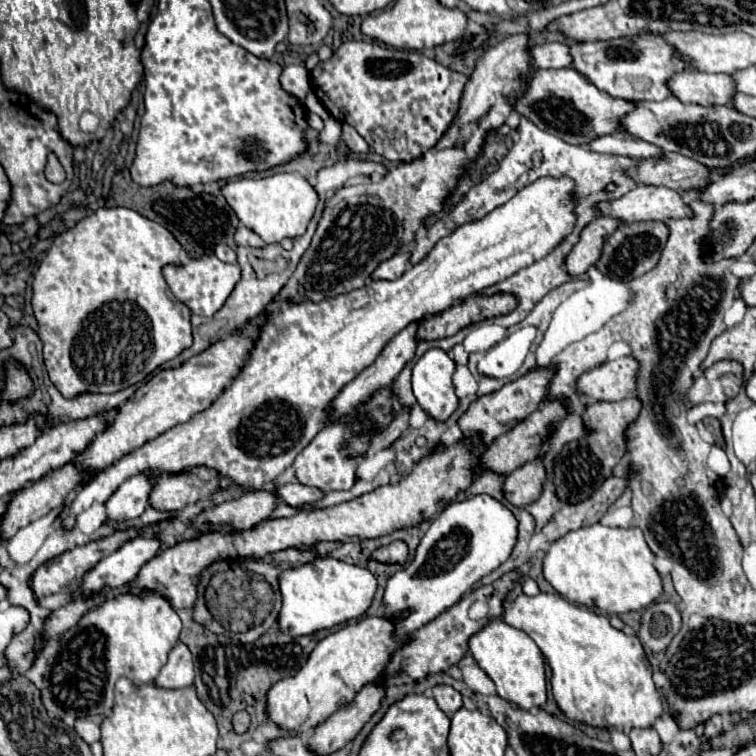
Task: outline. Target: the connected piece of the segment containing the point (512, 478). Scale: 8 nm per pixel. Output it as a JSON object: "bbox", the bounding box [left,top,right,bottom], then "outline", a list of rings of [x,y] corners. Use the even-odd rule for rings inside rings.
{"bbox":[503,458,545,506],"outline":[[[537,458],[535,462],[529,462],[527,466],[521,466],[519,470],[505,476],[503,494],[513,506],[527,506],[539,498],[543,480],[545,470],[541,460]]]}

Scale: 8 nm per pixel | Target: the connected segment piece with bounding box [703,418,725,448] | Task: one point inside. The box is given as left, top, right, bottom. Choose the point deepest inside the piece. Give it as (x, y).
(711, 424)

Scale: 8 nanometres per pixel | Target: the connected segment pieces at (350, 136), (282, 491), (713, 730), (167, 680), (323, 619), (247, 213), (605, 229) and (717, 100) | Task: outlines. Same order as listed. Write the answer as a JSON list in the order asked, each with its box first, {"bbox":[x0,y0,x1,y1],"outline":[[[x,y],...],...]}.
[{"bbox":[343,124,369,154],"outline":[[[343,124],[343,142],[349,146],[351,152],[369,154],[369,144],[357,134],[357,130],[351,130],[351,126],[347,124]]]},{"bbox":[277,482,323,506],"outline":[[[289,482],[289,484],[283,484],[279,486],[277,490],[277,496],[289,504],[289,506],[311,506],[315,504],[317,500],[323,498],[323,492],[319,488],[311,488],[311,486],[303,486],[299,482]]]},{"bbox":[705,716,723,738],"outline":[[[715,716],[711,720],[705,722],[705,736],[707,738],[713,738],[713,736],[719,736],[723,732],[723,726],[721,726],[721,716]]]},{"bbox":[155,644,195,690],"outline":[[[177,644],[169,652],[167,664],[161,668],[159,676],[155,678],[155,686],[169,688],[169,690],[187,688],[193,684],[193,678],[195,678],[195,668],[193,668],[191,652],[187,650],[187,646]]]},{"bbox":[279,558,377,636],"outline":[[[317,558],[313,564],[285,570],[279,576],[279,588],[283,596],[283,608],[279,612],[281,632],[303,636],[361,618],[373,602],[377,580],[367,568],[351,566],[333,558]]]},{"bbox":[223,174,319,244],"outline":[[[275,174],[271,178],[241,178],[223,186],[223,196],[235,210],[241,224],[257,232],[267,244],[281,242],[285,238],[303,236],[309,220],[319,204],[317,190],[301,174]]]},{"bbox":[565,216,619,276],"outline":[[[597,216],[593,218],[579,234],[579,242],[573,246],[573,250],[565,258],[565,270],[571,276],[579,276],[587,272],[589,266],[593,266],[599,258],[599,246],[603,246],[603,238],[619,226],[619,220],[611,216]]]},{"bbox":[667,70,735,104],"outline":[[[683,70],[669,78],[667,88],[685,104],[729,104],[735,94],[735,84],[729,74],[707,74],[701,70]]]}]

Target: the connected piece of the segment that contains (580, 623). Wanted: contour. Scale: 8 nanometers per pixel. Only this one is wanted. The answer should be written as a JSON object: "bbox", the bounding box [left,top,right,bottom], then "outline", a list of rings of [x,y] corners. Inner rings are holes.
{"bbox":[501,592,661,732],"outline":[[[539,592],[537,596],[519,594],[515,600],[503,602],[501,620],[517,630],[523,630],[541,648],[549,668],[551,668],[551,688],[559,708],[577,722],[585,722],[599,728],[617,726],[623,732],[631,728],[647,728],[661,714],[661,700],[651,678],[651,664],[643,652],[637,636],[625,636],[609,624],[609,618],[597,614],[595,610],[581,608],[573,602],[563,600],[559,594]]]}

